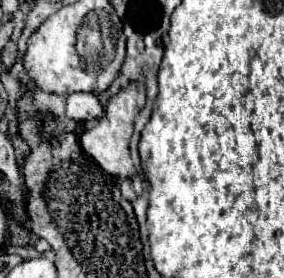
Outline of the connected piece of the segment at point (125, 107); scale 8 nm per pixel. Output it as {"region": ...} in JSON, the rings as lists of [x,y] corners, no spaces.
{"region":[[[130,82],[128,88],[120,90],[114,98],[110,98],[108,106],[106,106],[106,114],[98,120],[98,124],[82,134],[82,148],[86,154],[90,154],[102,170],[106,170],[108,174],[120,176],[120,178],[132,178],[136,174],[136,168],[132,164],[130,158],[130,138],[132,138],[132,130],[134,130],[134,120],[136,114],[142,110],[142,106],[146,104],[146,88],[144,84],[136,84]]]}

